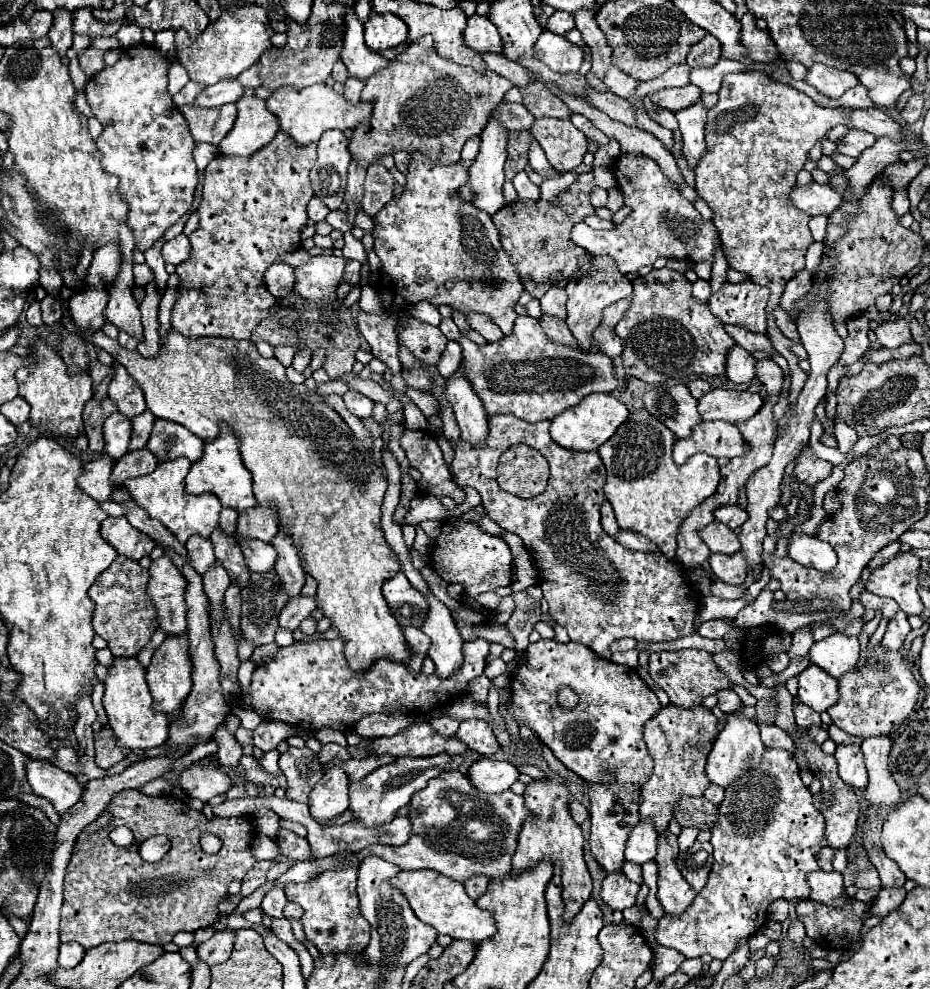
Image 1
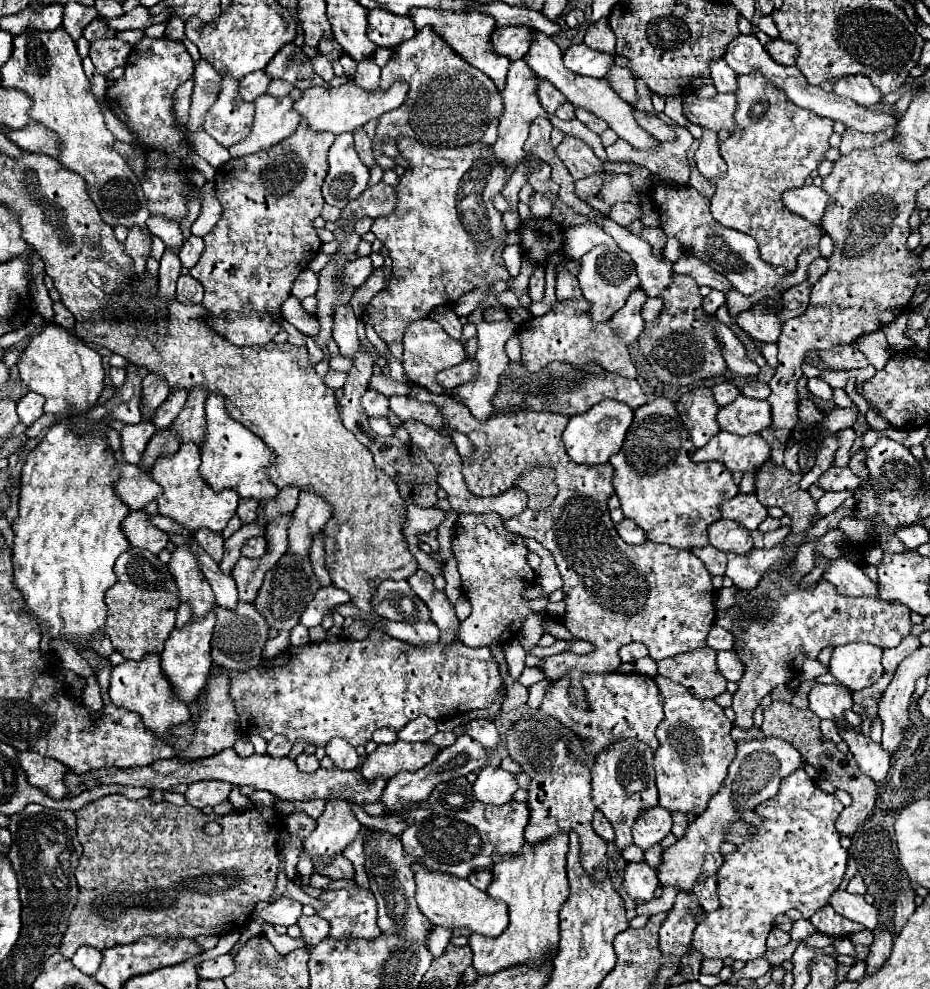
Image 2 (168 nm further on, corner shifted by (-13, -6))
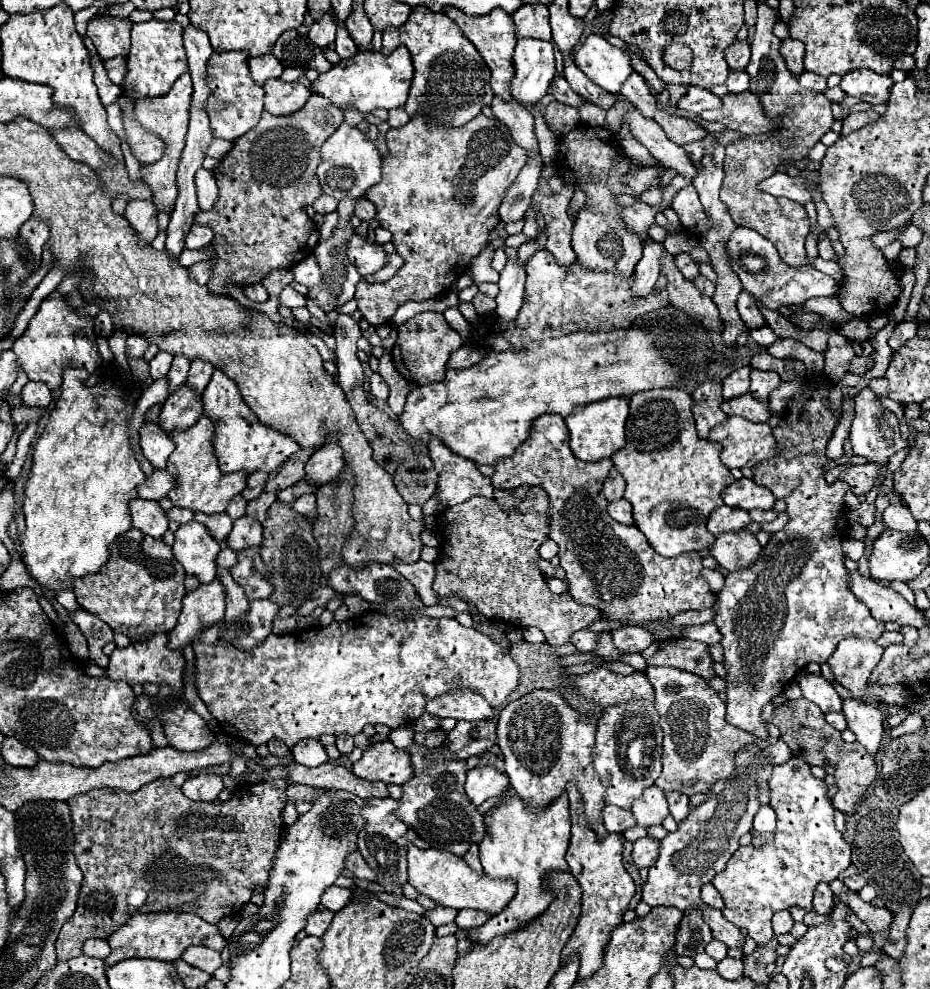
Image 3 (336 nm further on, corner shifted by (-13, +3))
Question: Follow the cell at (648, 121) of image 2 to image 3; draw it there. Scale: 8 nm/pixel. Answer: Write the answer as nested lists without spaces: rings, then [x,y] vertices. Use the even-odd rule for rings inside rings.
[[[659,109],[653,119],[663,127],[667,137],[677,145],[685,145],[685,143],[699,141],[699,139],[707,137],[707,131],[703,127],[699,127],[695,121],[667,115],[663,109]]]

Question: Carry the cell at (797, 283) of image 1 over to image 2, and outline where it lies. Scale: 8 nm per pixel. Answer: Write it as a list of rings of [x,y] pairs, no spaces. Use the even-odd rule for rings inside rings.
[[[815,258],[813,262],[811,262],[811,266],[809,266],[809,270],[807,270],[807,282],[811,284],[811,286],[815,286],[815,282],[827,272],[827,260],[825,258]]]

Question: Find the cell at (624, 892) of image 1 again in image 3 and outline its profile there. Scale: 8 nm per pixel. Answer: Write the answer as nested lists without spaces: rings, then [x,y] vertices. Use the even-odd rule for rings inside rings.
[[[643,837],[633,843],[633,861],[641,869],[651,867],[657,861],[657,855],[659,855],[659,841],[657,839]]]

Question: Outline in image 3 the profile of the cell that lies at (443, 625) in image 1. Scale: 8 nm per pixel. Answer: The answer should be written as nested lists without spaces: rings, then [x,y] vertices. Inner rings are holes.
[[[391,561],[391,567],[395,567],[419,593],[425,605],[435,605],[437,595],[433,591],[433,579],[435,579],[435,565],[427,561],[415,561],[415,563],[397,563]]]

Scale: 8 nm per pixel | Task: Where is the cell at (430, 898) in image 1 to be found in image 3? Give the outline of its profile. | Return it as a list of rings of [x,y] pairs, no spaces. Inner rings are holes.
[[[409,845],[407,851],[407,867],[409,867],[409,883],[423,895],[431,897],[443,907],[453,909],[479,909],[487,911],[491,915],[501,913],[509,901],[515,897],[517,885],[511,879],[493,879],[487,875],[475,873],[461,857],[455,857],[453,853],[443,853],[437,849],[419,849],[415,845]]]

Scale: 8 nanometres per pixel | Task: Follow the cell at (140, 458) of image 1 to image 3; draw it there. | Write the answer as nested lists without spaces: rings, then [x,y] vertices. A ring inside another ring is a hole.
[[[187,383],[167,397],[161,409],[161,427],[171,433],[173,429],[187,429],[203,415],[203,401]]]

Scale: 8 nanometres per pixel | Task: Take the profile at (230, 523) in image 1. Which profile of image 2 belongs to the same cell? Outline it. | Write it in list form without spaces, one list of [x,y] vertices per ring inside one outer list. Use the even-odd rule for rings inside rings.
[[[239,500],[239,508],[237,508],[237,516],[241,518],[243,524],[251,524],[257,518],[257,502],[255,500]]]

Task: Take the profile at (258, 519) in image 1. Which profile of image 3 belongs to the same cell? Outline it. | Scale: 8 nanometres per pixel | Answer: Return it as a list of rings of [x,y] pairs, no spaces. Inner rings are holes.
[[[301,449],[297,453],[293,453],[279,469],[279,473],[271,475],[267,481],[265,491],[281,491],[285,487],[291,487],[293,483],[301,481],[305,477],[305,463],[309,461],[309,457],[313,455],[313,449]]]

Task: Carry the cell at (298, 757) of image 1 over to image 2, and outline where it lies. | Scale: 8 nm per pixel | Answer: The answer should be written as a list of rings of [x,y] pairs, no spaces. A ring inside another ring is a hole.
[[[299,754],[295,762],[297,762],[297,768],[301,772],[315,772],[319,768],[319,760],[315,756],[309,756],[309,754]]]

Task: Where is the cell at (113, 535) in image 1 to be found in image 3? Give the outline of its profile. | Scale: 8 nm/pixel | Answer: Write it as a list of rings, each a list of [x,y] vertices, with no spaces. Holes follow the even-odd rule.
[[[137,497],[129,503],[129,509],[131,509],[131,517],[133,517],[133,527],[137,527],[139,531],[143,531],[155,539],[161,539],[163,533],[169,529],[167,515],[157,501],[145,501],[145,499]]]

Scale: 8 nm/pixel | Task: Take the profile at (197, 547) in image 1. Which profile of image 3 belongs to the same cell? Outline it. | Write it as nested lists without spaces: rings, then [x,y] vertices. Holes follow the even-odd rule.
[[[195,513],[195,521],[203,523],[219,543],[225,541],[225,537],[229,535],[229,531],[231,531],[231,527],[233,527],[233,521],[231,521],[231,517],[229,517],[227,513],[219,513],[219,515]]]

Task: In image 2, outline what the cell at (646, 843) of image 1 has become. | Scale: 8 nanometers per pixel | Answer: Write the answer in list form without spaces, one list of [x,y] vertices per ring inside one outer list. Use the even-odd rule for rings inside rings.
[[[661,806],[647,810],[633,828],[633,842],[643,852],[659,844],[671,832],[671,814]]]

